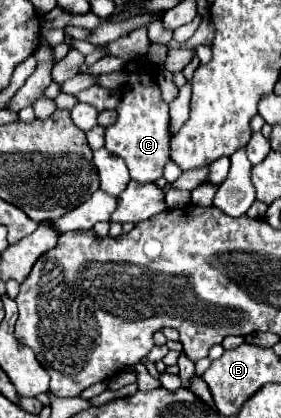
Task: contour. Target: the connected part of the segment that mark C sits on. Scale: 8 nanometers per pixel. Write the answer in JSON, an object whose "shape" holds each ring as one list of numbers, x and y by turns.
{"shape":[[133,60,127,64,129,82,123,88,121,104,117,106,117,122,105,130,105,148,123,158,129,174,139,184,157,182,163,176,163,166,169,160,169,106,163,102,159,86,155,84,157,68,147,60]]}

